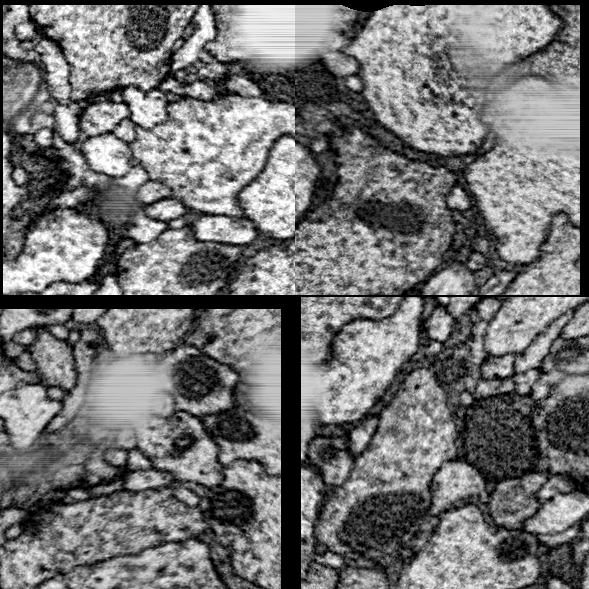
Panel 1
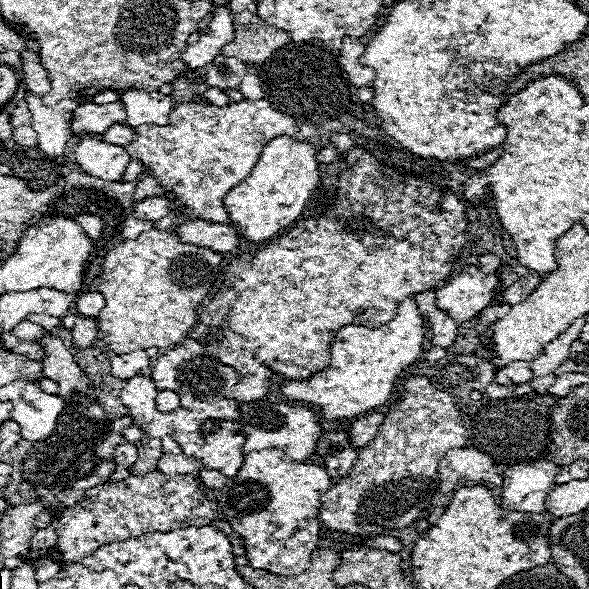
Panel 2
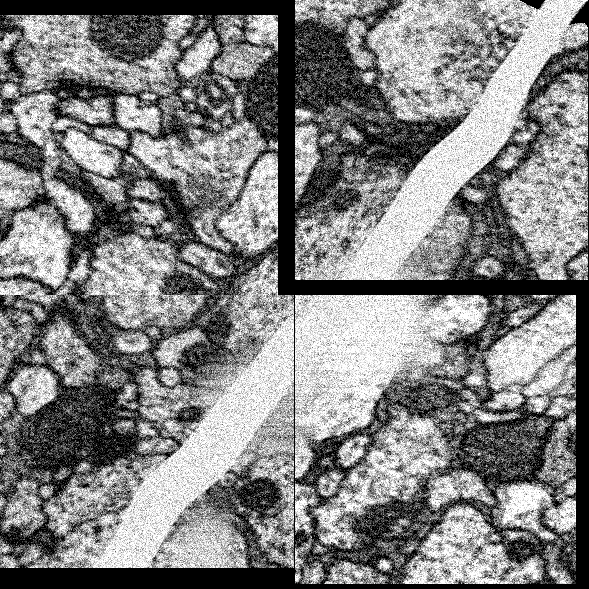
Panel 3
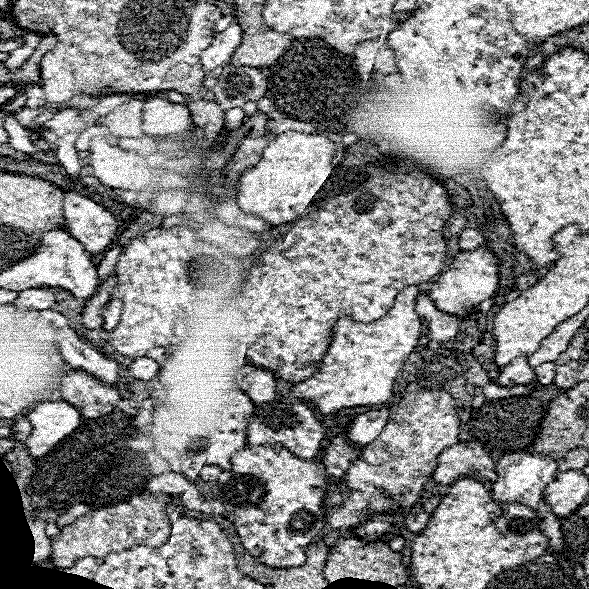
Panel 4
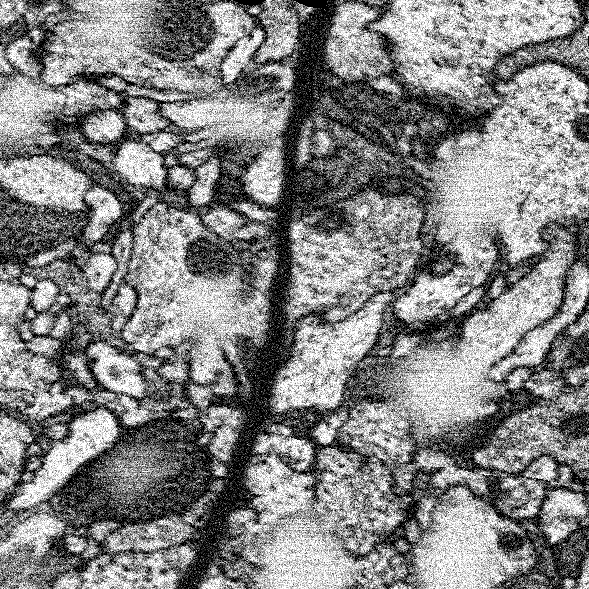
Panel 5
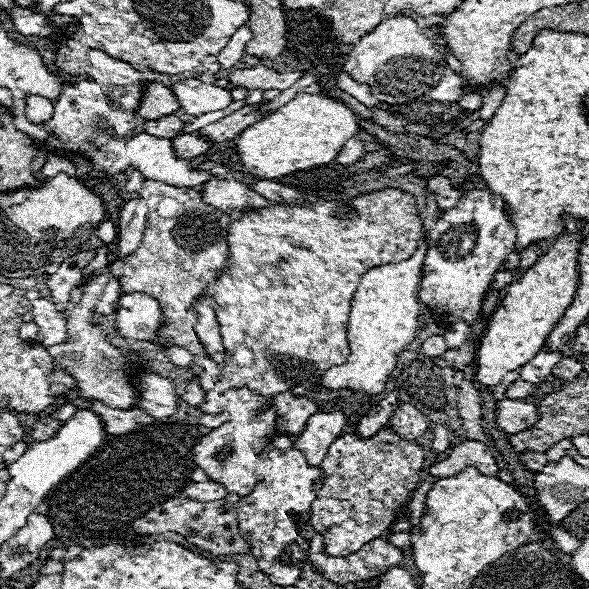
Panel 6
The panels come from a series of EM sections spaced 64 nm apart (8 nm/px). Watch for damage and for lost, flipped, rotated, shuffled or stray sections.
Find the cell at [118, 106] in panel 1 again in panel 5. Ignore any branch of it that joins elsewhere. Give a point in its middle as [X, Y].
[142, 116]

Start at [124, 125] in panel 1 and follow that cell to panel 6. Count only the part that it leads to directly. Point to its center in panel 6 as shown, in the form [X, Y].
[168, 127]

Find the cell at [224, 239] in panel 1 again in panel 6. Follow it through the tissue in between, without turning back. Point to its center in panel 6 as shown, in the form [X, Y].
[231, 196]

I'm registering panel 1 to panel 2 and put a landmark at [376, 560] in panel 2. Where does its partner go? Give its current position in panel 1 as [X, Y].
[368, 580]

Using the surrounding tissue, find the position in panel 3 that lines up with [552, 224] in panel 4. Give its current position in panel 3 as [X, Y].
[572, 248]

